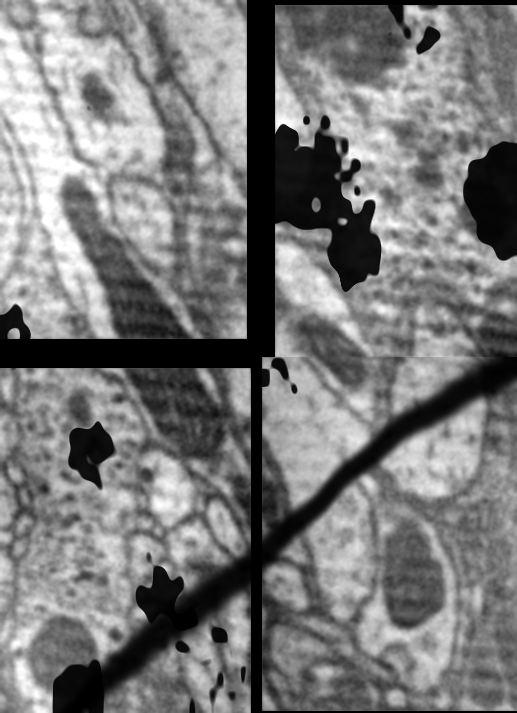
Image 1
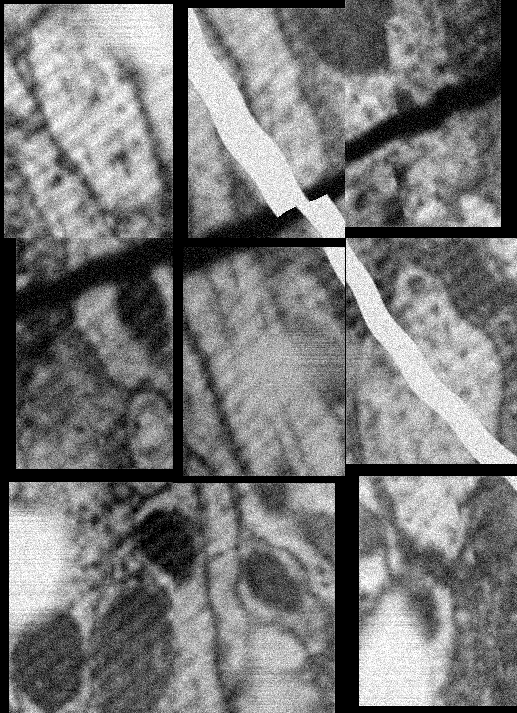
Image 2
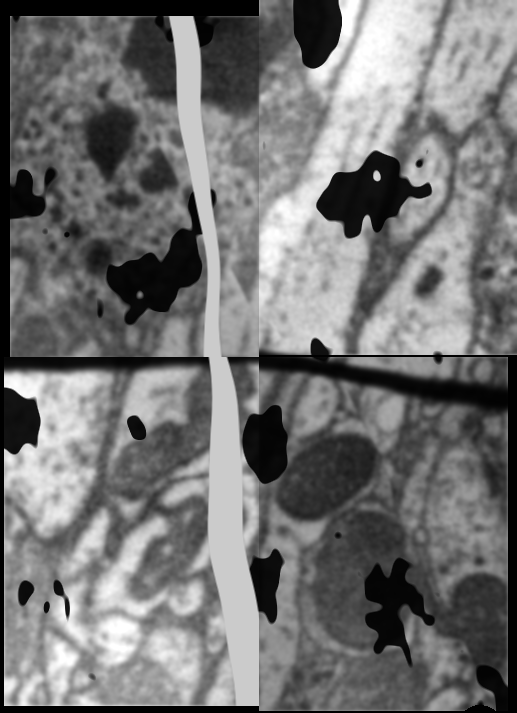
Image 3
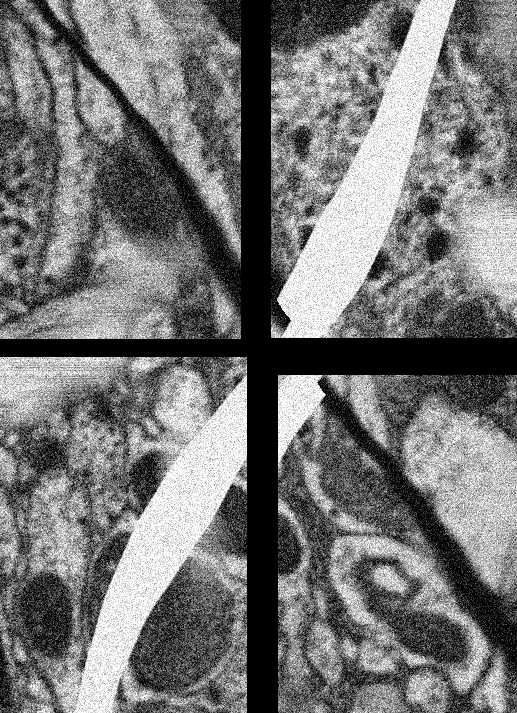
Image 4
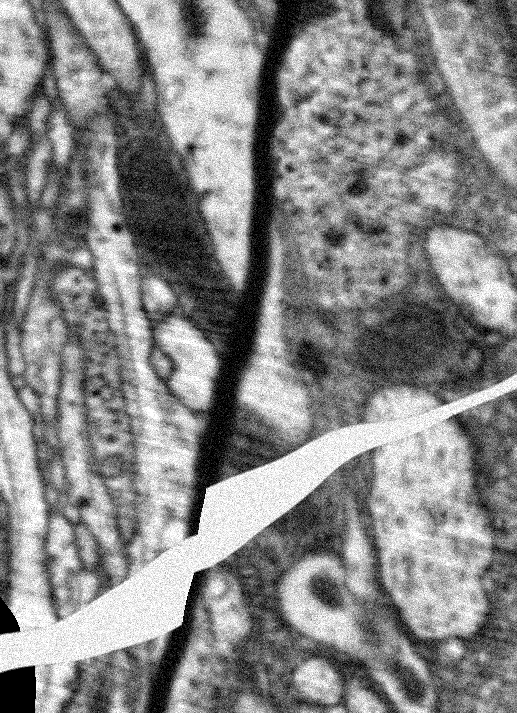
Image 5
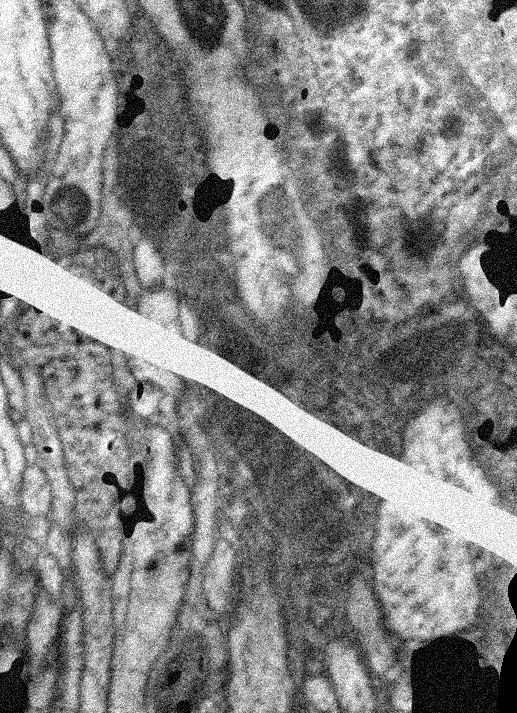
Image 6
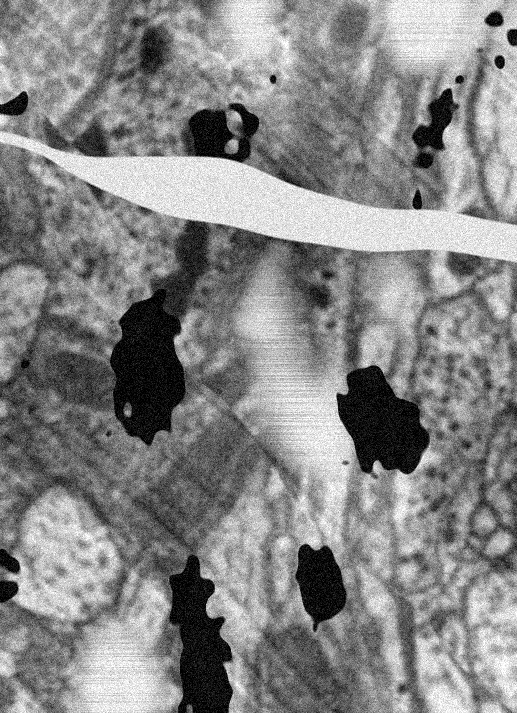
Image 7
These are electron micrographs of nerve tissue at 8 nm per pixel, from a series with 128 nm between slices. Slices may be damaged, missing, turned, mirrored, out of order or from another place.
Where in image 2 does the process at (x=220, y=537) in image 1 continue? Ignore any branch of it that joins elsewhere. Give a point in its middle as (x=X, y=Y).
(x=179, y=489)

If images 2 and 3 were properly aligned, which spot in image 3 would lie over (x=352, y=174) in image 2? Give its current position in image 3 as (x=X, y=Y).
(x=146, y=220)

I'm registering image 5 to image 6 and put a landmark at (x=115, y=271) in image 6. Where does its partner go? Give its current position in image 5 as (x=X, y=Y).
(x=118, y=278)

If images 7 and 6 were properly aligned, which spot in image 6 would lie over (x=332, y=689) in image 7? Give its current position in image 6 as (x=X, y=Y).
(x=153, y=676)

